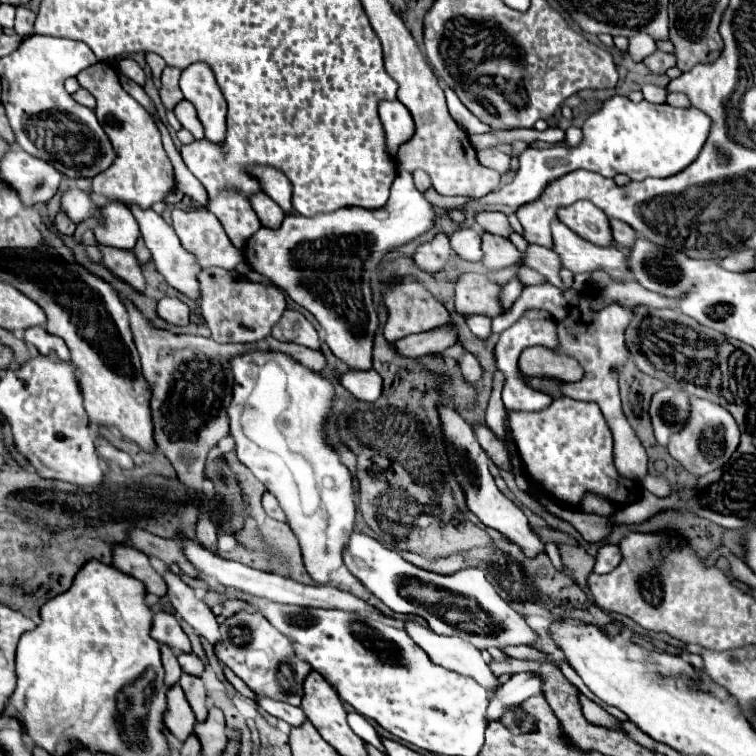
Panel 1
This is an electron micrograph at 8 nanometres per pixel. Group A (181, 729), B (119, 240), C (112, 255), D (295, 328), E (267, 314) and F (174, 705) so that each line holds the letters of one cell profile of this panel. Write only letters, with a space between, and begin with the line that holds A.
A F
B
C
D
E

